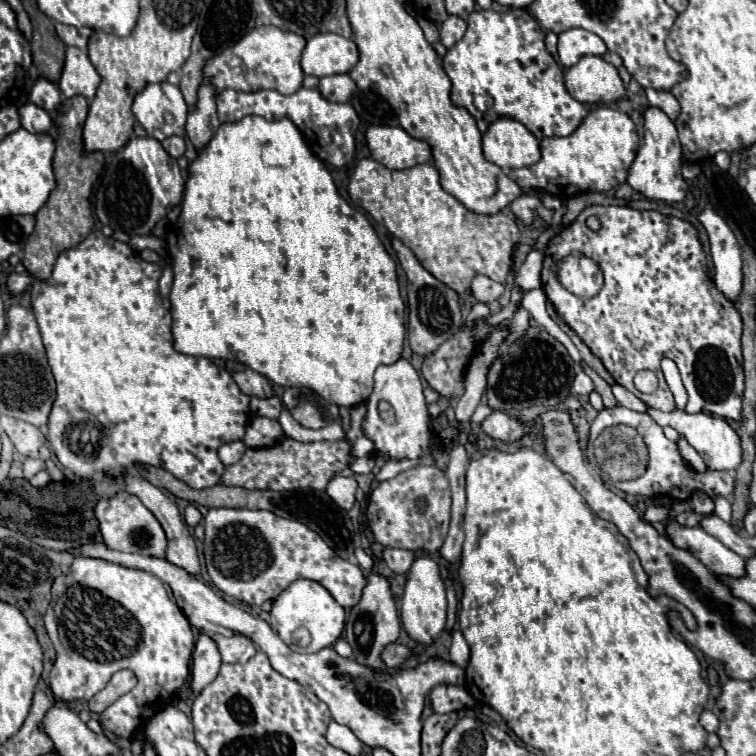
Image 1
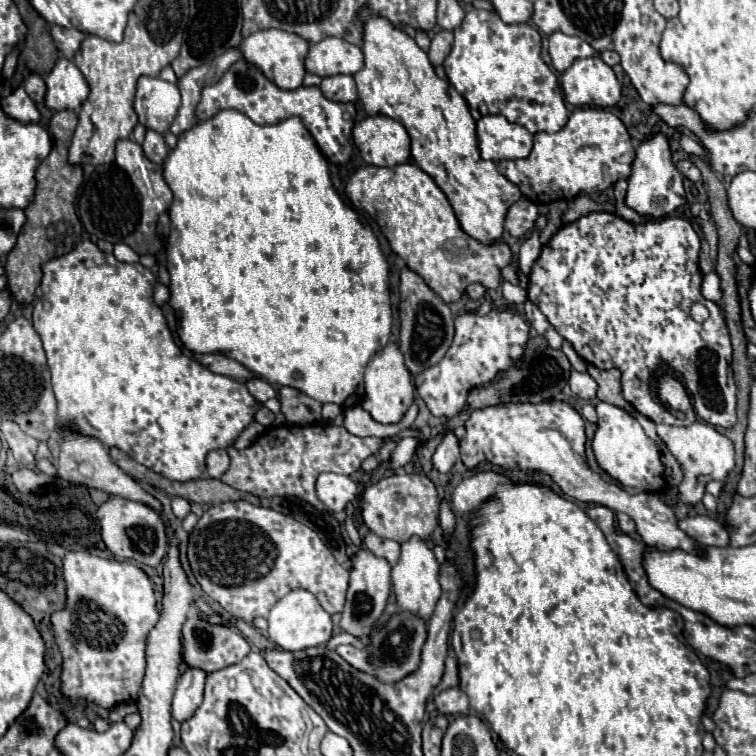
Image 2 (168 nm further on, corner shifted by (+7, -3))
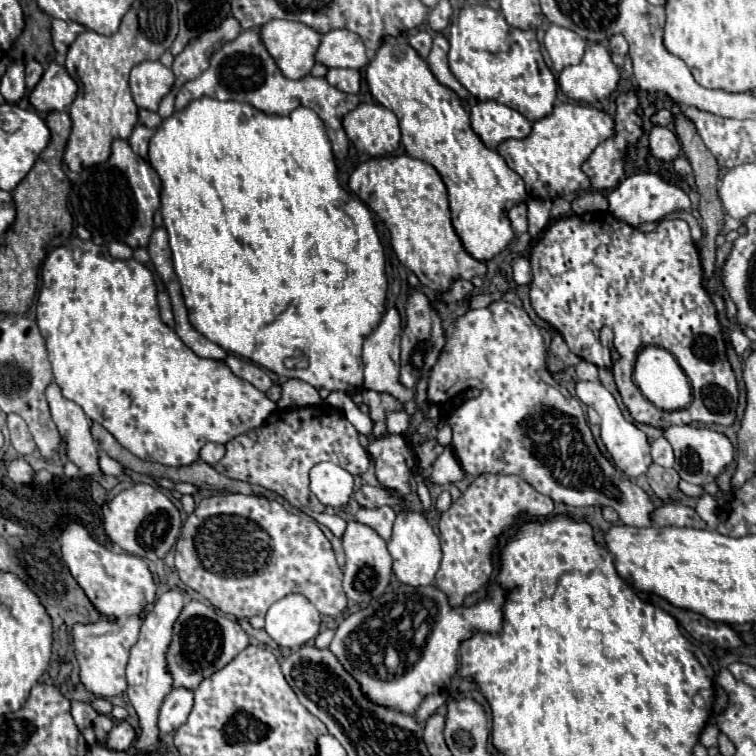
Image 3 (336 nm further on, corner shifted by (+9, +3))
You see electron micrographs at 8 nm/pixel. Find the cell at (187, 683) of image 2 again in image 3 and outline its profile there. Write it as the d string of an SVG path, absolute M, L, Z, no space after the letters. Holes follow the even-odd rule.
M173 688L159 710L159 730L163 734L177 730L191 714L193 708L193 690L189 688Z

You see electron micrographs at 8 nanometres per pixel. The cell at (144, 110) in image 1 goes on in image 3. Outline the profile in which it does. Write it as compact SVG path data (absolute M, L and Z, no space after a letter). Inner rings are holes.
M141 62L131 70L131 92L139 108L157 112L159 102L171 92L175 76L161 62Z

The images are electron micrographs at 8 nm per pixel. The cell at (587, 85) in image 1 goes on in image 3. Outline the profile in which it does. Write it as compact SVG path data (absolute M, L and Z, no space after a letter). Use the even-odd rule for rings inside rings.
M589 44L579 64L567 66L559 74L559 86L565 96L587 104L609 98L619 82L619 70L603 44Z

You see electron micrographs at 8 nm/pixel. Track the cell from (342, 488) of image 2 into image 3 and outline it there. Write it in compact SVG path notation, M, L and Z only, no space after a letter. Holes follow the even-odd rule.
M319 462L311 468L311 492L325 506L345 506L353 494L353 476L337 464Z

